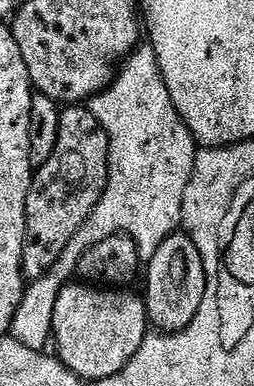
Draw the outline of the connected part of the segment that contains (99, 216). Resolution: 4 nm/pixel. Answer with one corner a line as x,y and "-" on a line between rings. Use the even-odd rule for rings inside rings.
149,44
139,45
138,49
121,63
114,81
102,93
89,99
88,109
94,119
102,125
102,131
110,137
110,171
106,190
102,193
102,199
96,204
96,208
88,216
86,223
80,228
80,232
76,232
76,236
68,240
68,248
60,252
60,260
56,260
56,264
52,264
52,268
48,268
44,276
33,279
25,287
16,319
16,330
19,330
17,331
19,335
53,335
56,300
63,288
71,285
72,279
77,275
78,265
84,252
88,252
92,244
98,244
108,236
125,234
136,244
139,259
149,264
152,256
156,256
156,248
160,248
162,241
175,234
182,226
184,192
188,188
188,180
192,176
198,150
190,129
182,122
182,117
178,115
172,104
172,96
162,79
153,48

